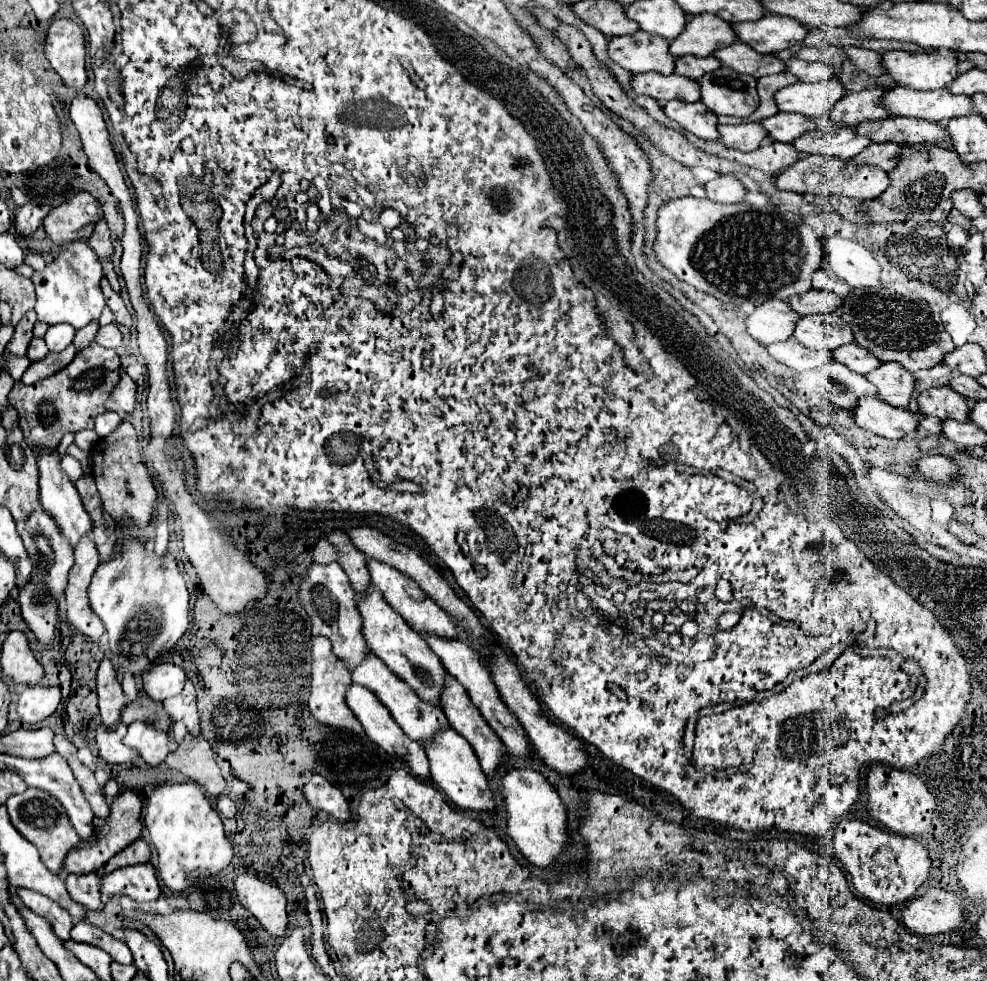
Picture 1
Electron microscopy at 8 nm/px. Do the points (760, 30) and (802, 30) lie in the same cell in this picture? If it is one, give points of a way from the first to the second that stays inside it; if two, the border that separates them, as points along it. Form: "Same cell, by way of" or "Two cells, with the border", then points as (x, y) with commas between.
Same cell, by way of (778, 27)

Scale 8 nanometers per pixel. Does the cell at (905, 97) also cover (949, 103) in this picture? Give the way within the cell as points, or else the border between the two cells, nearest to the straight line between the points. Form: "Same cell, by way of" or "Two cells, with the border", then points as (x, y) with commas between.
Same cell, by way of (927, 111)

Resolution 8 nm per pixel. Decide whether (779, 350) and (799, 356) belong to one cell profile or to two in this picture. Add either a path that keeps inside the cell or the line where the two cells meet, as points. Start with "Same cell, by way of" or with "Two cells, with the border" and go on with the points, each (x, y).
Same cell, by way of (789, 353)

